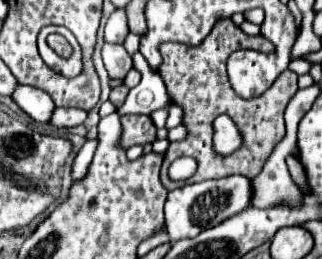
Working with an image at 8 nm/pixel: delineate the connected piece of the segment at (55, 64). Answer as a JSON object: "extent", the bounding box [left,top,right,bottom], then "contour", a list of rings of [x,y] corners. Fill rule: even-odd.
{"extent":[37,25,83,77],"contour":[[[49,25],[49,27],[43,27],[41,29],[41,33],[39,33],[39,37],[37,37],[37,45],[39,45],[39,55],[41,55],[41,59],[55,71],[55,73],[61,73],[61,75],[65,75],[65,77],[77,77],[79,73],[81,73],[81,69],[83,69],[83,55],[81,55],[81,47],[79,47],[79,43],[77,43],[77,39],[75,39],[75,35],[69,31],[69,29],[65,29],[65,27],[59,27],[59,25]],[[49,33],[59,33],[59,35],[63,35],[69,43],[71,43],[71,47],[73,47],[73,53],[71,53],[71,57],[69,59],[63,59],[63,57],[59,57],[49,45],[47,45],[47,35]]]}

